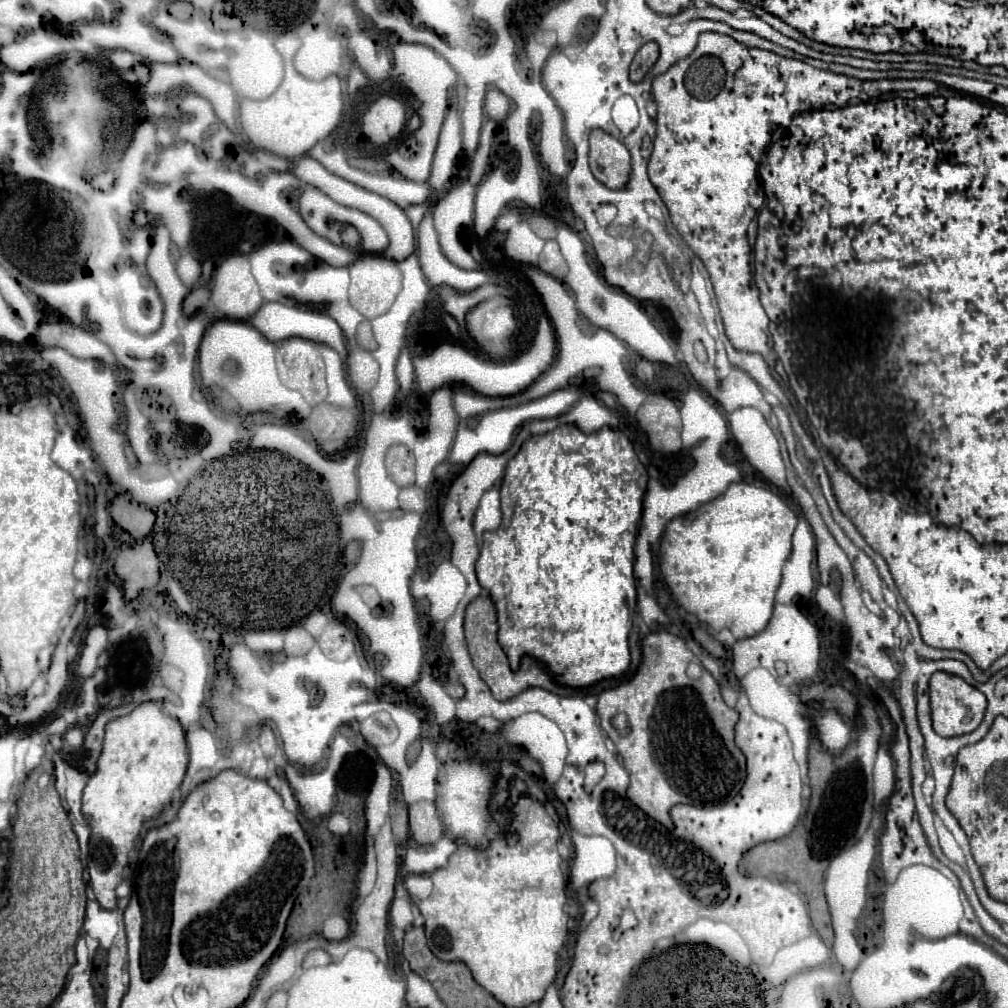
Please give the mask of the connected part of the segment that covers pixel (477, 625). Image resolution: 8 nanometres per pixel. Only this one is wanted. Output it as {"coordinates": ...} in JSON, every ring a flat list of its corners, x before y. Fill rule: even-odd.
{"coordinates":[[481,595,475,601,469,603,467,613,465,613,465,637,467,637,467,645,469,645,469,653,473,659,475,669,481,673,481,679,489,685,491,693,495,699,499,701,507,701,509,697,515,697,517,693,529,689,529,687,541,687,541,689,549,689,551,693,557,695,569,695,573,689,561,687,553,681,553,677,545,671,545,667,541,663,537,663,533,657,525,657,521,661,521,667,517,673,511,671,509,661,505,651,501,649,501,645,497,643,497,615,495,615,495,605,489,599,489,595]]}

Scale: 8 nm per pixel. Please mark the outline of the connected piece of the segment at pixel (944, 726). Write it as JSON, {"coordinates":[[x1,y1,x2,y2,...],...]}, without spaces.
{"coordinates":[[939,671,929,681,929,705,931,705,931,719,935,733,939,733,941,737,957,737,971,733,979,727,985,715,987,699,979,689,967,685,961,677]]}

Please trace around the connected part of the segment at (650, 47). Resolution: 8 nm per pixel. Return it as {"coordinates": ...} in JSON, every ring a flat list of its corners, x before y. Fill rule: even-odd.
{"coordinates":[[645,43,637,51,637,55,635,55,633,63,631,63,631,81,639,83,645,77,645,73,655,65,657,57,659,57,659,47,655,43]]}

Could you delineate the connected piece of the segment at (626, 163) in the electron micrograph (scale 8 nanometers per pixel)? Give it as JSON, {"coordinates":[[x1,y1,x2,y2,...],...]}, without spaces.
{"coordinates":[[595,129,589,135,589,167,597,181,609,189,623,189,631,173,631,155,623,141]]}

